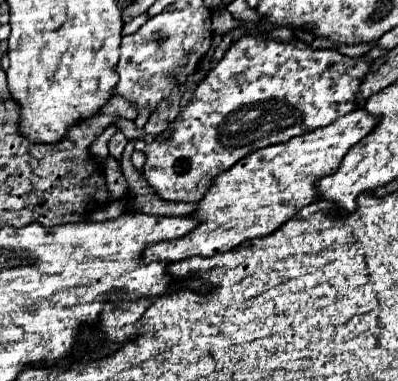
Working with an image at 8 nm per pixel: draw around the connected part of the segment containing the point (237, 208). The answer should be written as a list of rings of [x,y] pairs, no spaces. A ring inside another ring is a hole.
[[[363,109],[351,111],[345,117],[337,119],[329,127],[309,131],[305,135],[293,137],[287,143],[277,143],[271,147],[257,149],[237,161],[229,171],[217,175],[209,185],[205,197],[197,203],[197,209],[191,213],[199,221],[197,229],[191,229],[187,235],[153,243],[143,251],[143,261],[183,261],[189,257],[213,257],[217,253],[231,251],[245,239],[265,237],[281,227],[289,217],[299,209],[317,199],[313,181],[337,171],[349,147],[377,123],[375,117],[369,117]]]

